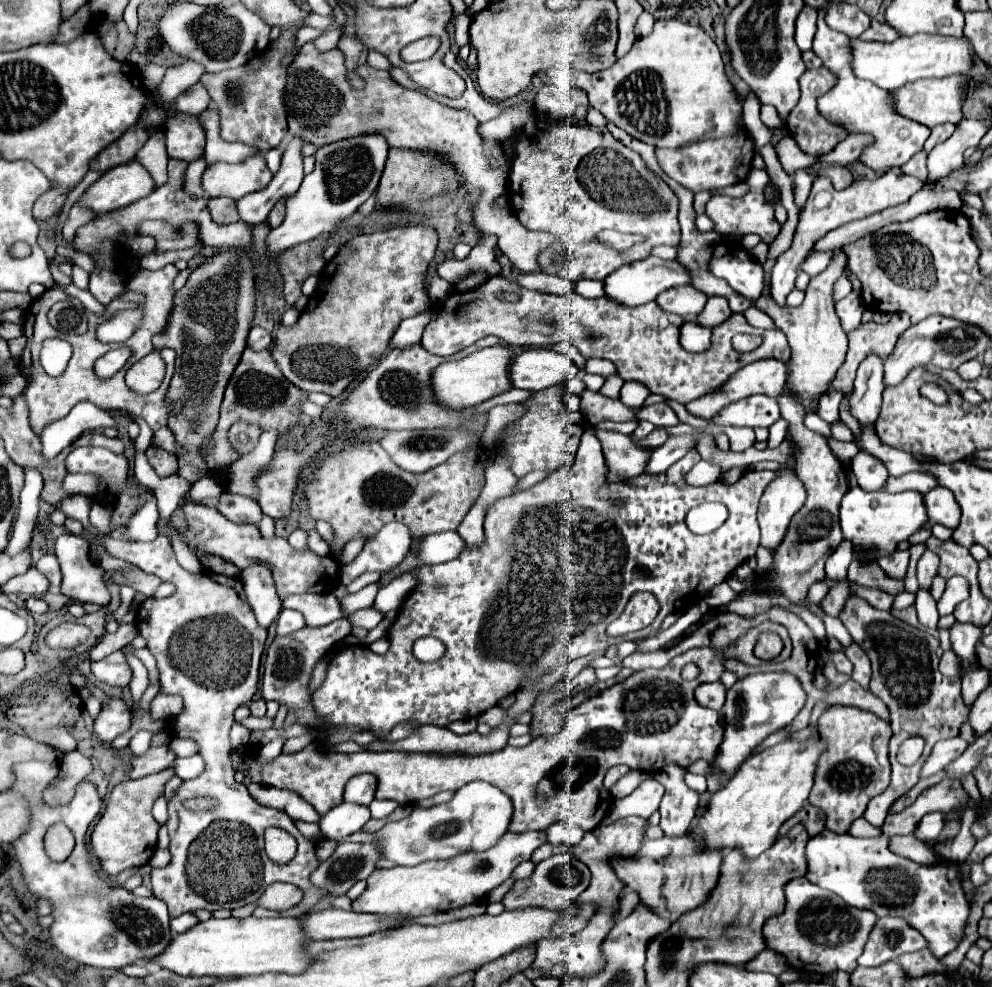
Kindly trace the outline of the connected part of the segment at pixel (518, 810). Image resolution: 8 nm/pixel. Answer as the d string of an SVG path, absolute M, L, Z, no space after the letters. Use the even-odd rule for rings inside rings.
M693 648L693 650L689 650L681 656L675 656L661 670L649 668L649 670L633 672L625 682L619 682L619 684L603 690L599 696L593 696L593 698L585 700L583 704L571 708L561 732L557 732L551 738L533 738L523 748L505 746L499 752L491 752L491 754L483 754L483 756L439 756L439 752L429 752L429 754L419 754L419 752L413 752L413 754L411 752L331 754L331 752L325 752L323 748L317 748L315 744L309 744L301 752L289 754L289 756L281 754L279 758L275 758L273 762L269 762L265 766L259 764L257 760L253 760L249 764L251 780L257 782L257 784L263 784L263 786L291 790L291 792L299 794L305 802L309 802L319 814L327 814L335 804L339 804L341 798L343 798L343 788L345 788L347 780L357 776L357 774L363 774L363 772L369 772L377 778L377 800L395 800L399 804L417 802L417 800L435 796L437 792L443 792L443 790L455 792L455 788L461 788L461 786L469 784L471 780L485 780L485 782L497 786L501 792L505 792L513 802L513 816L511 816L509 832L547 830L553 822L559 822L559 820L571 822L571 824L583 828L585 832L589 832L589 830L597 828L609 812L611 800L609 800L609 792L603 788L603 778L605 778L605 772L613 764L627 764L629 768L637 768L641 772L659 772L667 764L677 764L681 768L687 768L689 764L693 764L697 760L715 762L715 756L719 754L719 744L723 742L723 726L719 724L719 714L713 712L713 710L701 708L701 716L695 714L693 690L703 682L719 680L725 672L723 660L725 660L723 652L717 652L713 648ZM687 662L695 662L695 664L701 666L701 676L693 682L681 680L681 668ZM575 756L595 758L597 760L595 774L589 780L585 780L581 784L581 788L575 788L575 790L569 790L569 792L559 792L559 794L545 798L545 800L537 798L537 794L535 794L537 782L549 770L561 766L565 762L565 758L575 758Z

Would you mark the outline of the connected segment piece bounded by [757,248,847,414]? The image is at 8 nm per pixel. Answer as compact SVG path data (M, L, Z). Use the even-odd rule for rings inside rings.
M839 248L839 250L835 250L827 270L821 272L819 276L811 278L811 282L805 290L805 300L797 308L789 308L789 306L779 308L768 294L769 286L763 288L763 296L757 302L757 308L767 312L773 318L775 326L789 340L791 358L787 362L787 370L789 370L787 372L787 392L791 396L799 398L799 402L803 404L807 414L817 412L817 408L813 408L813 402L817 402L823 394L827 394L831 380L835 378L835 372L839 370L839 366L843 364L845 354L847 354L847 334L841 328L839 316L835 314L835 300L833 300L833 286L845 274L845 266L847 266L847 254Z

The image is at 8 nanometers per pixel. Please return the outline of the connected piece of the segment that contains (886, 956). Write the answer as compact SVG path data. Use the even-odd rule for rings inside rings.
M879 918L873 932L865 944L863 954L859 956L859 966L879 966L893 958L899 958L905 952L917 952L927 948L925 938L911 928L907 922L897 918Z

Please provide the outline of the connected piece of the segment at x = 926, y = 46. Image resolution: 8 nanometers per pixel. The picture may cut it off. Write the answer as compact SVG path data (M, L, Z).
M913 34L897 38L895 42L851 42L853 52L853 72L863 80L895 90L903 84L921 80L921 78L945 78L951 74L965 74L975 64L975 50L967 36L939 36L939 34Z

